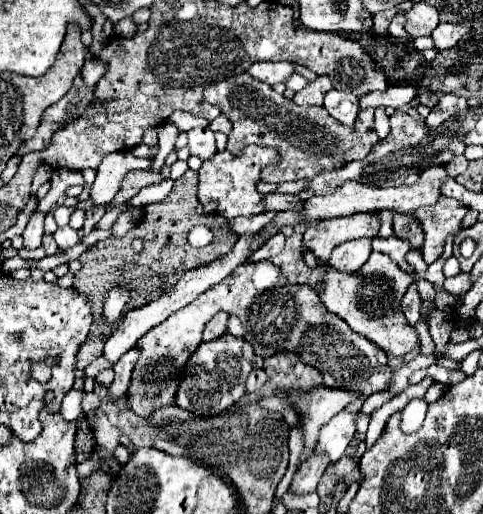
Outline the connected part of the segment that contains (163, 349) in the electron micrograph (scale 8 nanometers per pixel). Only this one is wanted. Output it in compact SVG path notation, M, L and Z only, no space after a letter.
M262 260L240 264L220 284L202 292L194 302L174 312L166 322L158 324L136 342L140 358L134 366L126 396L128 408L134 414L148 418L154 410L176 404L176 384L180 382L180 374L188 358L200 346L208 318L212 318L212 312L220 311L238 316L244 324L250 322L250 344L258 356L272 356L284 350L298 352L306 364L324 374L326 388L352 390L370 396L390 386L390 366L384 350L378 350L378 346L372 346L372 342L348 330L348 324L328 312L310 286L288 284L278 266Z

